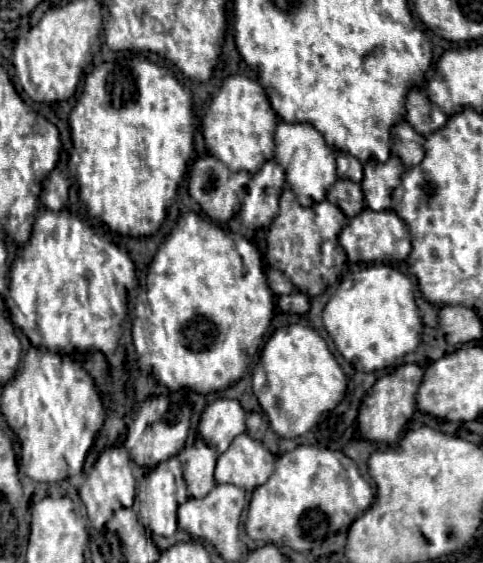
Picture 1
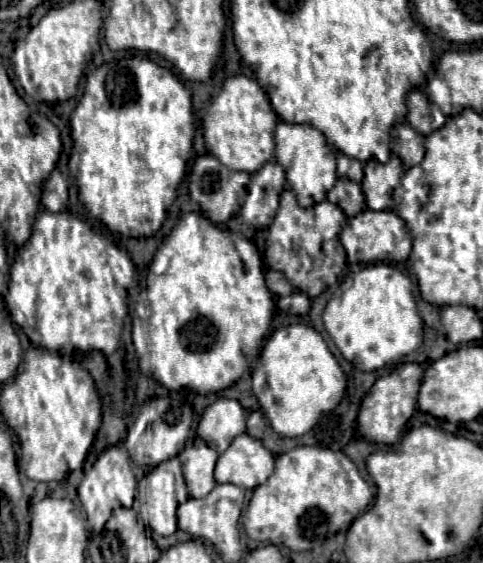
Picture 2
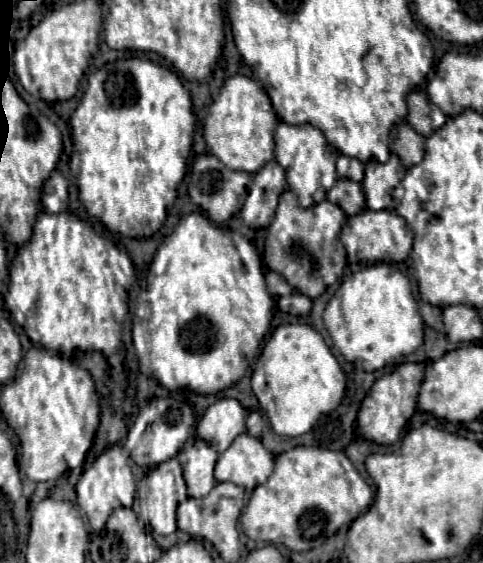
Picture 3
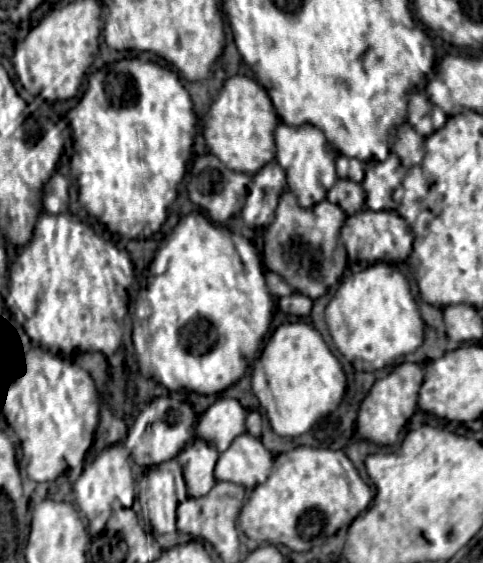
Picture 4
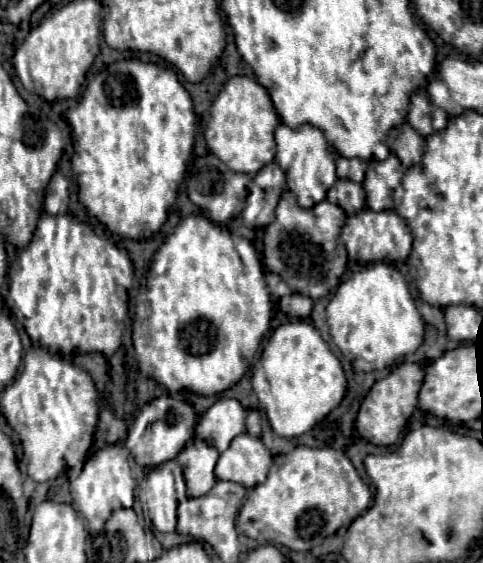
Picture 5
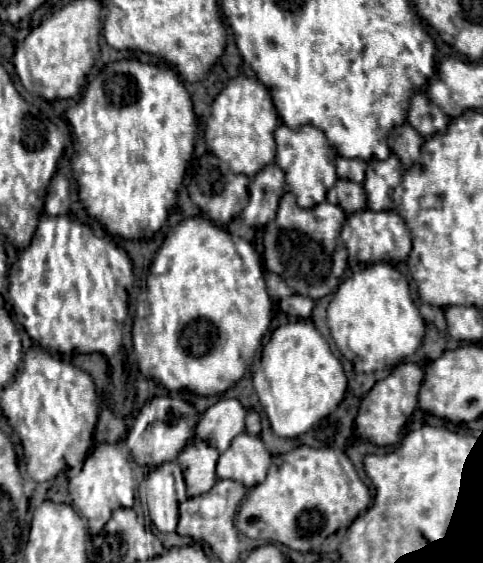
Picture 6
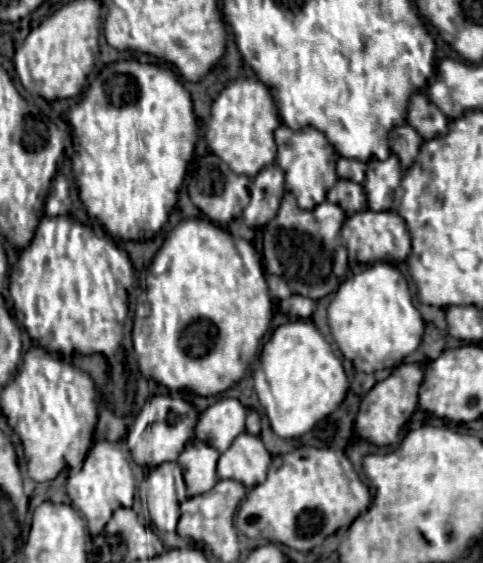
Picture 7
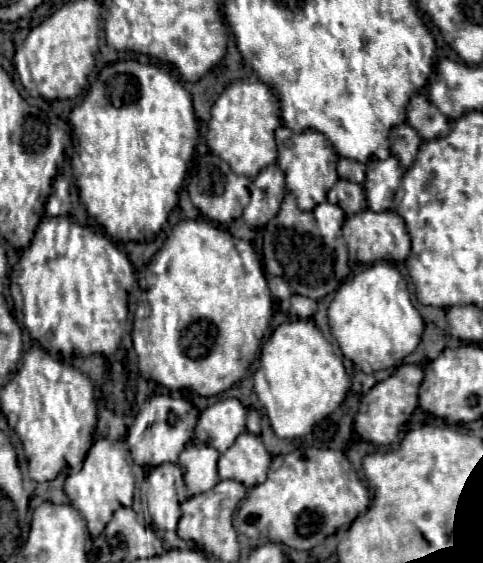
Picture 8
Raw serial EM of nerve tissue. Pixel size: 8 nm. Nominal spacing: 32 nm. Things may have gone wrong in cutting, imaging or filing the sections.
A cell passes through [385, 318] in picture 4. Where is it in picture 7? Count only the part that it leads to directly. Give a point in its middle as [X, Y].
[373, 321]

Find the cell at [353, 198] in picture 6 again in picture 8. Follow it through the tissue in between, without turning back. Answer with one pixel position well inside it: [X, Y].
[350, 196]

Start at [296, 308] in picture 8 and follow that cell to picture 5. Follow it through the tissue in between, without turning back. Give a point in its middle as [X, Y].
[297, 305]

